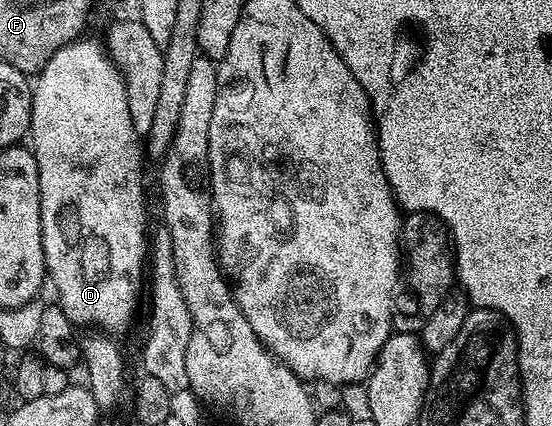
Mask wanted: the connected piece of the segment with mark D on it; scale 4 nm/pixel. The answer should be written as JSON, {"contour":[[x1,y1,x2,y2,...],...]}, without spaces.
{"contour":[[78,38,63,46,41,69,36,77,33,89,33,109,28,135,33,136,31,151,37,165,41,182,41,225,43,226,43,248,45,270,50,281,57,283,57,296,61,309,78,326,96,326,110,334,125,332,133,324,133,315,137,312,137,303,141,300,141,283,147,280,147,236,145,240,145,220,147,221,147,201,145,199,145,181,141,172,143,164,143,140,138,136,131,122,131,110,127,104,125,78,120,68,113,63,106,45,97,40]]}

